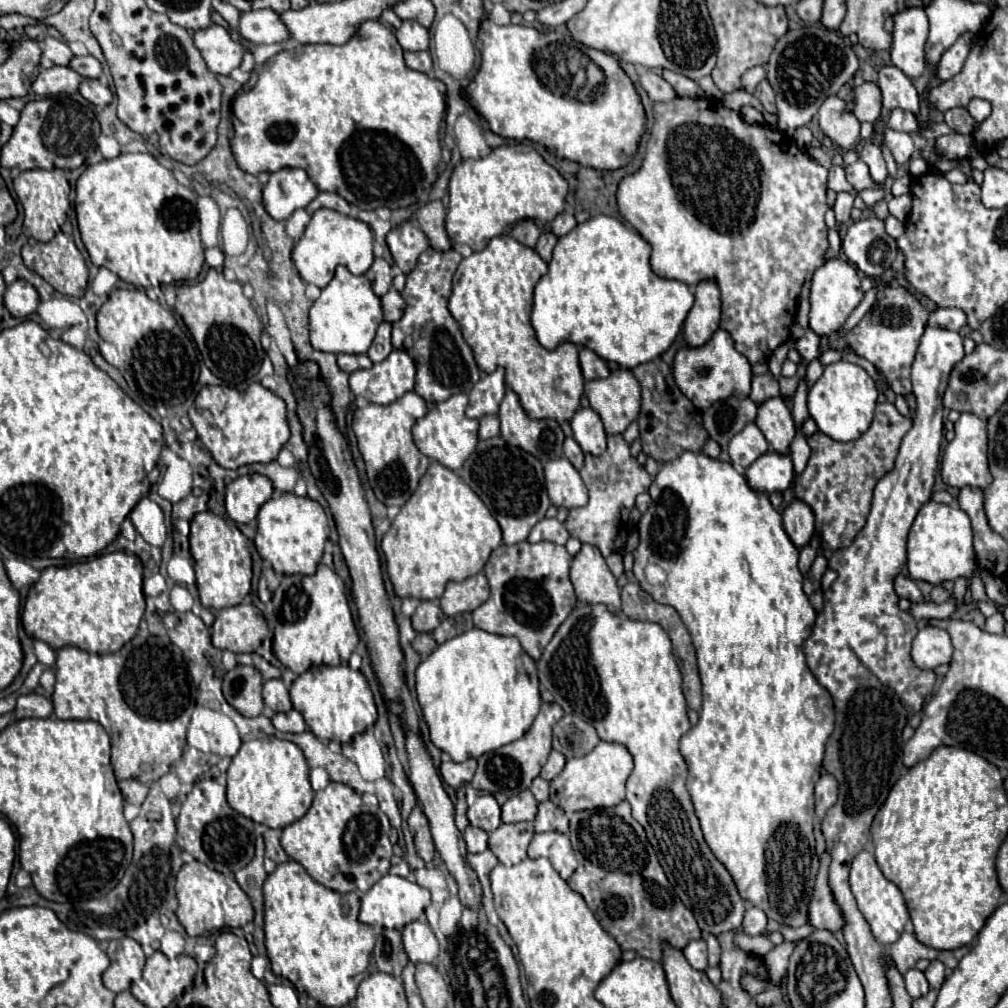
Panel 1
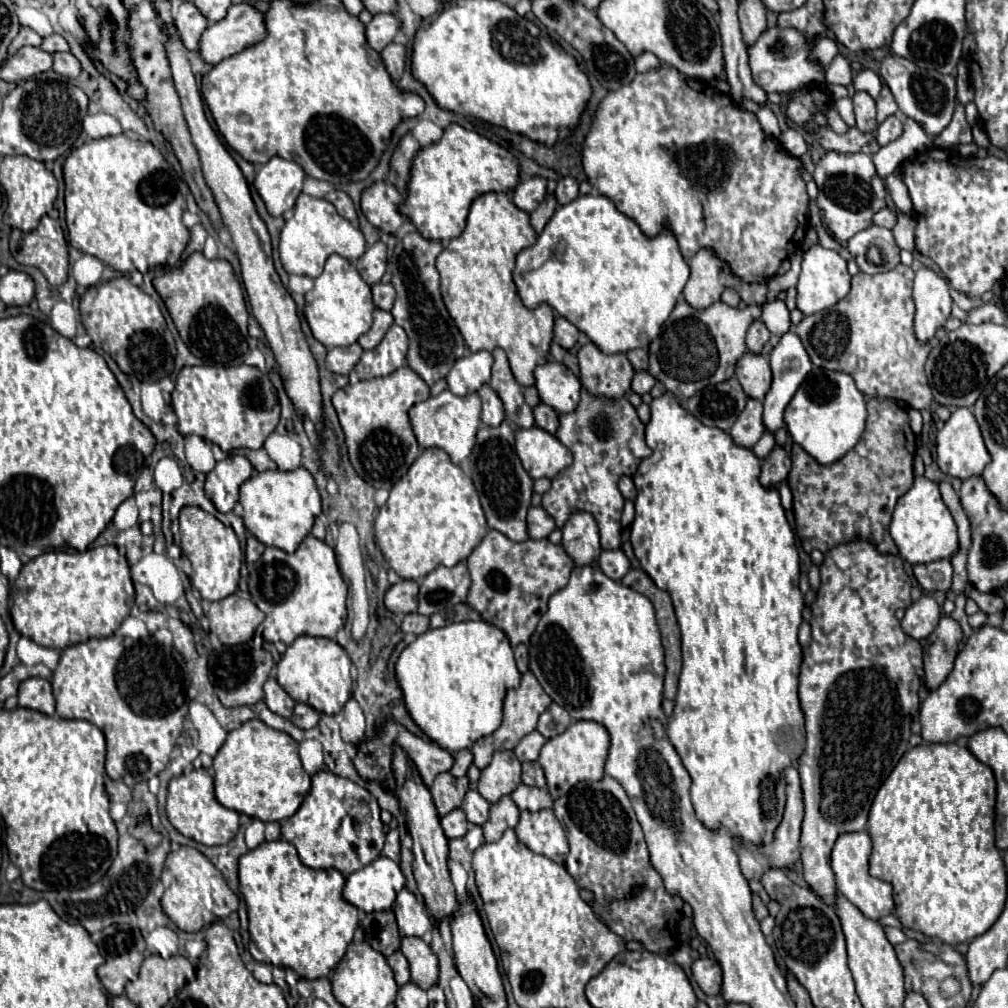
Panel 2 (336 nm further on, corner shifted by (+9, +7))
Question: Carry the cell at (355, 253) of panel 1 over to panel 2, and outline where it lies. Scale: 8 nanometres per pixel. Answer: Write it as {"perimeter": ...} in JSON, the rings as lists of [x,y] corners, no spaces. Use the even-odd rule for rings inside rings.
{"perimeter":[[[301,194],[297,198],[293,216],[285,222],[279,242],[279,256],[287,274],[303,274],[309,278],[317,278],[323,272],[325,260],[331,254],[339,254],[349,262],[357,262],[363,252],[365,252],[363,232],[349,220],[339,216],[331,202],[323,198],[311,198],[307,194]]]}

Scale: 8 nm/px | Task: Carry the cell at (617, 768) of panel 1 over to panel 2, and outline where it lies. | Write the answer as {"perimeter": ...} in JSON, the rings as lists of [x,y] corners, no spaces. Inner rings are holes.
{"perimeter":[[[591,720],[573,722],[563,734],[559,734],[555,738],[549,738],[547,744],[541,748],[541,756],[537,760],[543,768],[543,772],[545,772],[549,794],[553,798],[561,798],[577,782],[601,780],[605,776],[603,768],[605,768],[609,744],[611,744],[609,742],[609,732],[605,730],[605,726],[601,726],[597,722],[591,722]]]}

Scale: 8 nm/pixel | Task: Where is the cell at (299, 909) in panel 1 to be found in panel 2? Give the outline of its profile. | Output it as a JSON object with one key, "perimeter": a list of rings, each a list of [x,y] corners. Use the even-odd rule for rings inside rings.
{"perimeter":[[[285,840],[263,842],[255,850],[249,850],[239,860],[239,890],[247,902],[249,912],[249,952],[257,962],[291,968],[301,978],[315,980],[325,978],[343,960],[347,946],[353,942],[355,928],[359,926],[357,908],[343,898],[345,878],[339,870],[313,870],[301,864],[293,844]]]}

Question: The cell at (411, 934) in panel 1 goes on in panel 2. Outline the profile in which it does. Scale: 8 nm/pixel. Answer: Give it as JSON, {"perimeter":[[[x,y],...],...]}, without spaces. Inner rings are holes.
{"perimeter":[[[403,888],[397,894],[397,900],[393,904],[393,912],[397,916],[399,932],[401,936],[423,936],[433,928],[431,916],[425,912],[425,906],[417,902],[415,894],[411,894],[407,888]]]}

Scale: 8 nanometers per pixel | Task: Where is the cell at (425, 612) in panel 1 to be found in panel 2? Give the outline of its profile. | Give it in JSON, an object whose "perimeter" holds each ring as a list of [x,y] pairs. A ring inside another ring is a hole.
{"perimeter":[[[399,580],[385,594],[385,606],[393,614],[417,612],[417,592],[419,584],[413,580]]]}

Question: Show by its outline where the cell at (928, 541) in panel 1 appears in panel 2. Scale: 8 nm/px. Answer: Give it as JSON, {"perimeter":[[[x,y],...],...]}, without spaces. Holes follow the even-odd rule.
{"perimeter":[[[917,476],[913,486],[907,490],[897,500],[891,524],[889,524],[889,534],[899,550],[899,554],[909,562],[909,564],[929,564],[933,560],[943,560],[951,558],[955,550],[959,548],[957,544],[957,526],[947,510],[947,506],[941,500],[939,486],[925,476]]]}

